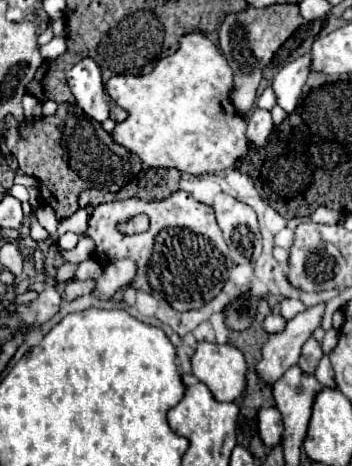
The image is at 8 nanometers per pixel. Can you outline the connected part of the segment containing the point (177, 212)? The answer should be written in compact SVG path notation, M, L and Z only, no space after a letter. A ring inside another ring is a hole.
M176 190L164 200L148 202L140 198L128 198L100 204L90 216L84 234L94 240L96 258L106 256L108 262L130 258L136 262L134 280L112 296L114 302L122 302L126 288L134 288L152 296L160 294L178 312L196 310L220 294L232 266L228 258L228 246L222 238L222 230L216 224L212 206L194 200L194 196L184 190ZM136 214L148 214L150 228L134 236L118 232L118 222Z

